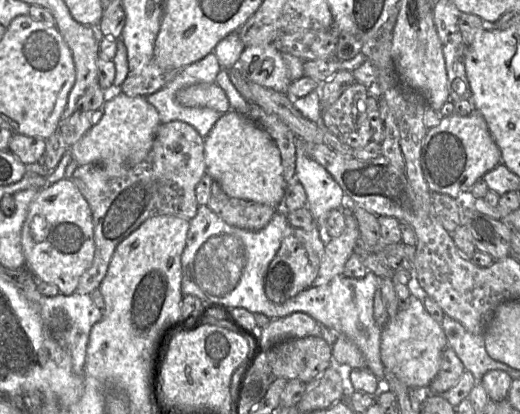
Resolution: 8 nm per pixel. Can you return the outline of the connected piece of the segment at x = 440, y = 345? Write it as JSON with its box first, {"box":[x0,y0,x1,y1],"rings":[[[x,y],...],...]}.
{"box":[380,295,447,389],"rings":[[[410,295],[407,303],[382,328],[380,357],[386,370],[414,389],[427,389],[437,375],[447,338],[441,323],[435,321],[424,308],[423,301]]]}

